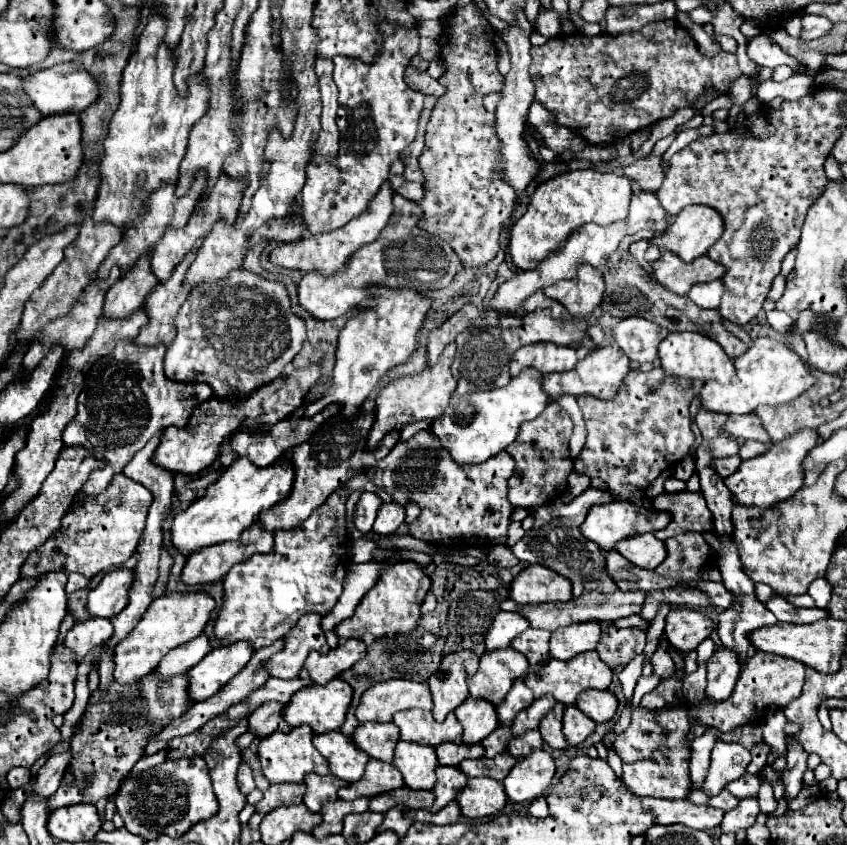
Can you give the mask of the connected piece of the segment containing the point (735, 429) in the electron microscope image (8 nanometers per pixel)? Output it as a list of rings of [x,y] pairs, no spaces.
[[[733,414],[733,416],[729,416],[725,430],[729,434],[733,434],[735,438],[745,438],[745,440],[753,438],[759,442],[769,442],[769,436],[765,434],[761,420],[757,420],[757,414],[745,414],[745,416]]]

